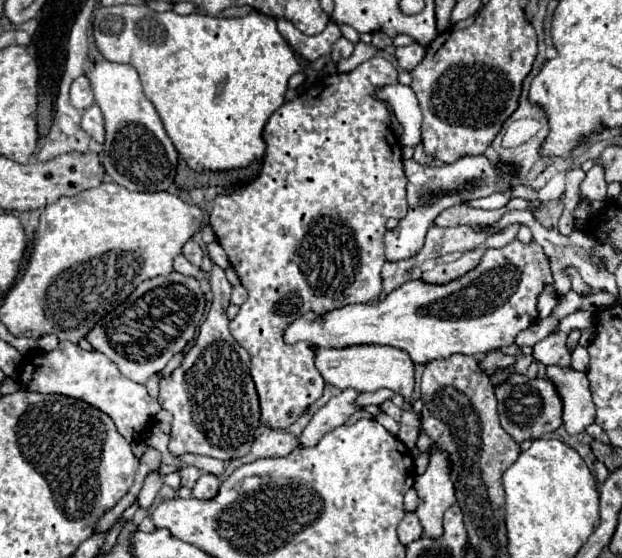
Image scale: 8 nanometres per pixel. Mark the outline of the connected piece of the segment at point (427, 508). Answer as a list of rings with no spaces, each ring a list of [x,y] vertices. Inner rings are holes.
[[[432,446],[430,464],[426,472],[416,478],[414,488],[420,498],[416,516],[424,528],[424,536],[440,538],[444,534],[442,516],[452,504],[456,504],[454,486],[448,478],[448,454]]]

